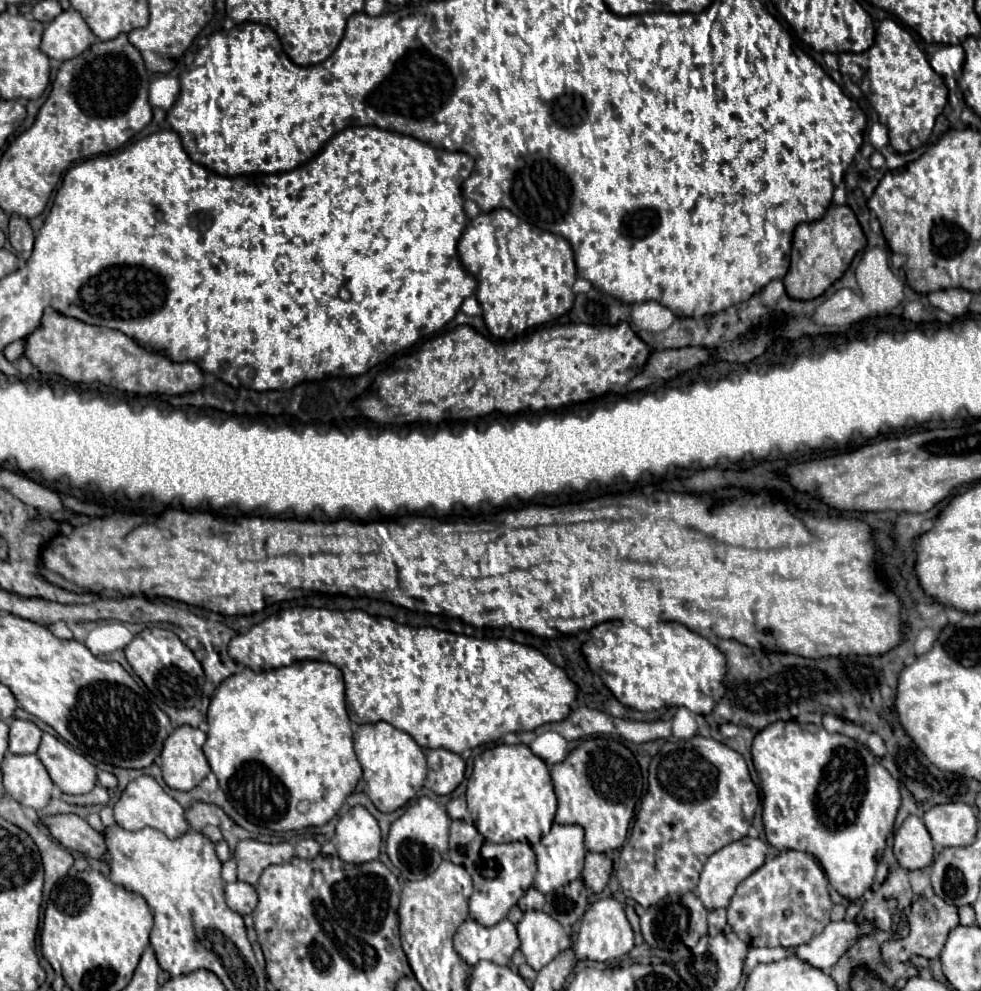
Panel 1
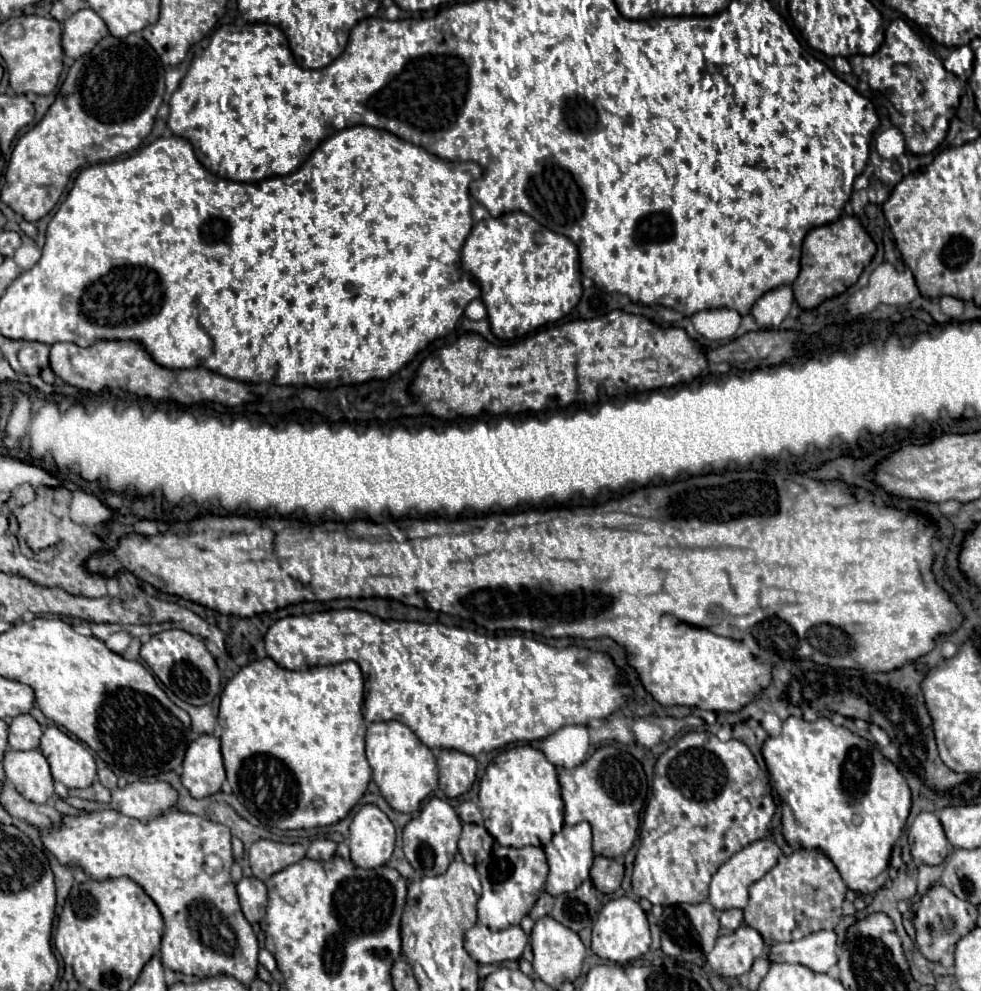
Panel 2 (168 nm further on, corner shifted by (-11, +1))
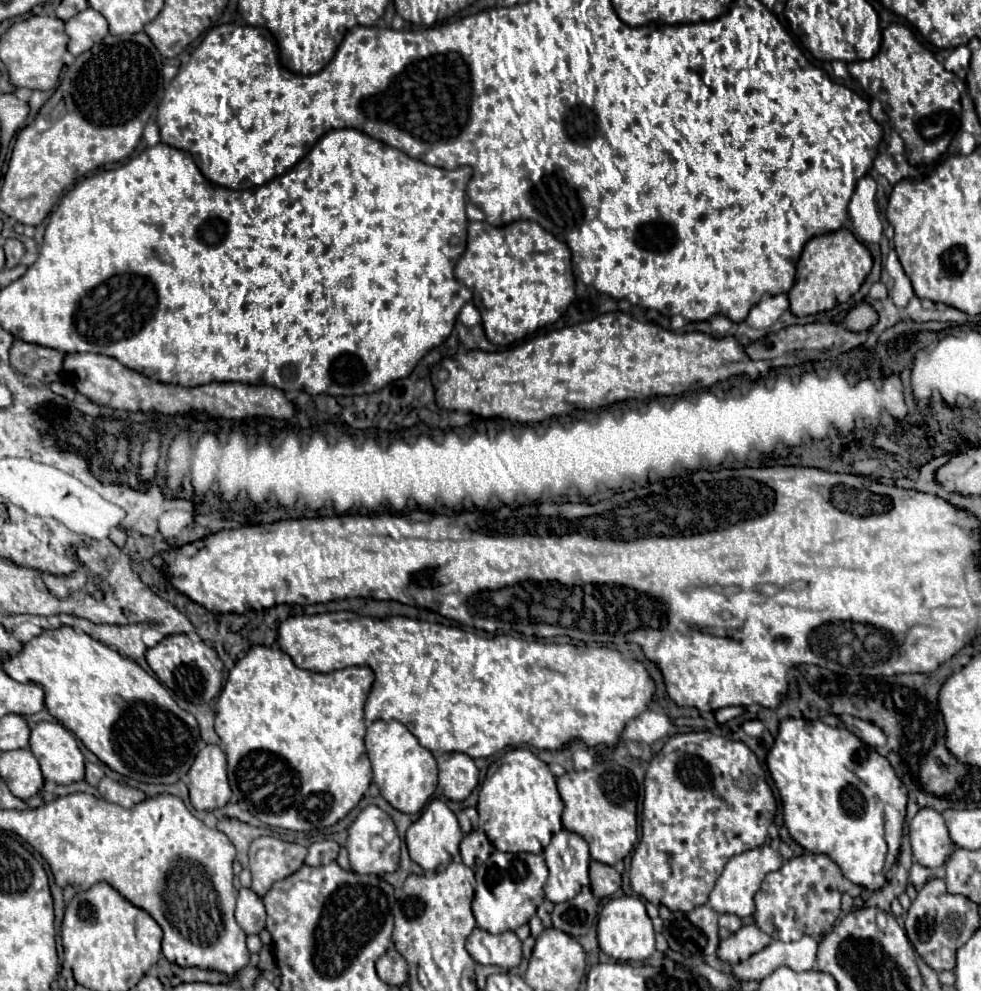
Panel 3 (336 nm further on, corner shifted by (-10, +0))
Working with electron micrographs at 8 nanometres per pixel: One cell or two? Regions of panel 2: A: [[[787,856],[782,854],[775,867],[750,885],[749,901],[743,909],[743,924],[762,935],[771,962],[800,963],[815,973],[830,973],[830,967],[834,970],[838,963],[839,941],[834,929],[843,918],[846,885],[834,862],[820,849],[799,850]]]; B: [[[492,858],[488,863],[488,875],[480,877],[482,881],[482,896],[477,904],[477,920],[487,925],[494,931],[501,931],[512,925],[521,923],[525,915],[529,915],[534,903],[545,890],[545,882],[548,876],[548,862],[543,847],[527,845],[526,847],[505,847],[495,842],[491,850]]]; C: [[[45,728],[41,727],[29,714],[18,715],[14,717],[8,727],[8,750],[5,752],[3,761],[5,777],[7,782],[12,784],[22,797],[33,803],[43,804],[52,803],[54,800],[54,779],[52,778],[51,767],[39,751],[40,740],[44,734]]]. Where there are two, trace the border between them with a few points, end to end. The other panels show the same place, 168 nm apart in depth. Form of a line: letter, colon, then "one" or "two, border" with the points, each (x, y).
A: two, border (833, 930), (818, 930), (789, 942), (772, 944), (768, 948)
B: one
C: two, border (38, 748), (28, 750), (8, 749)

